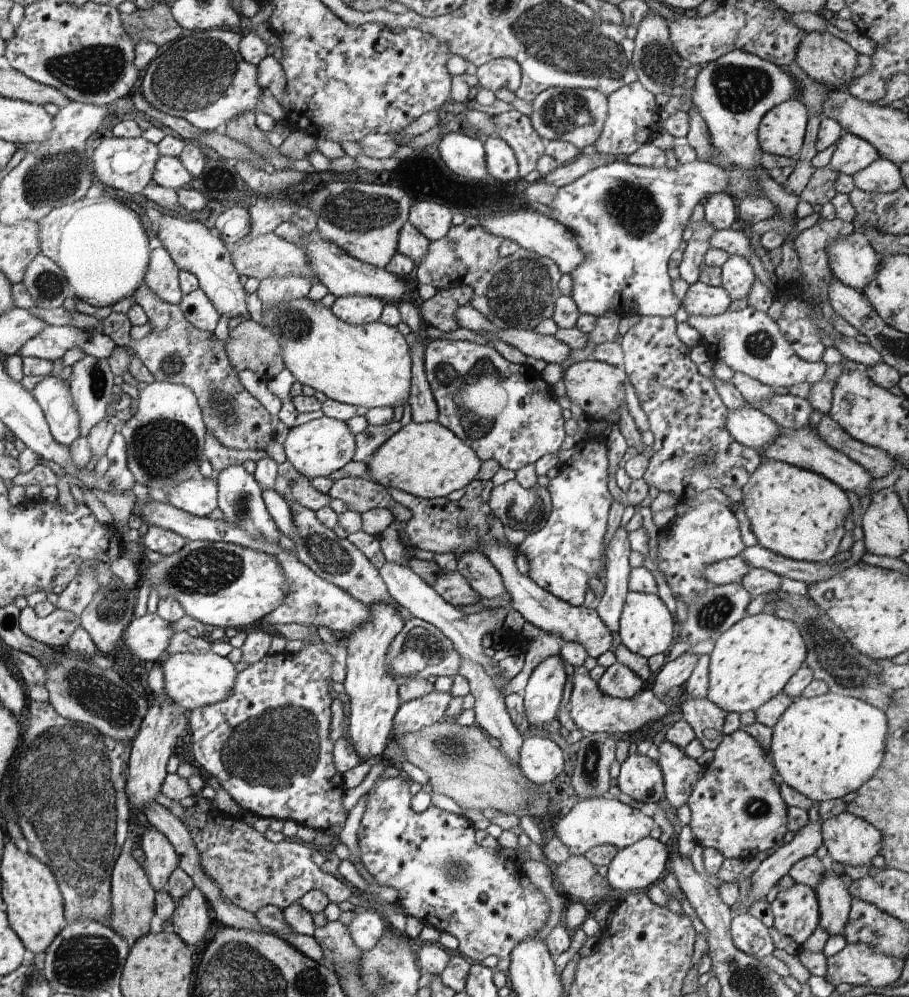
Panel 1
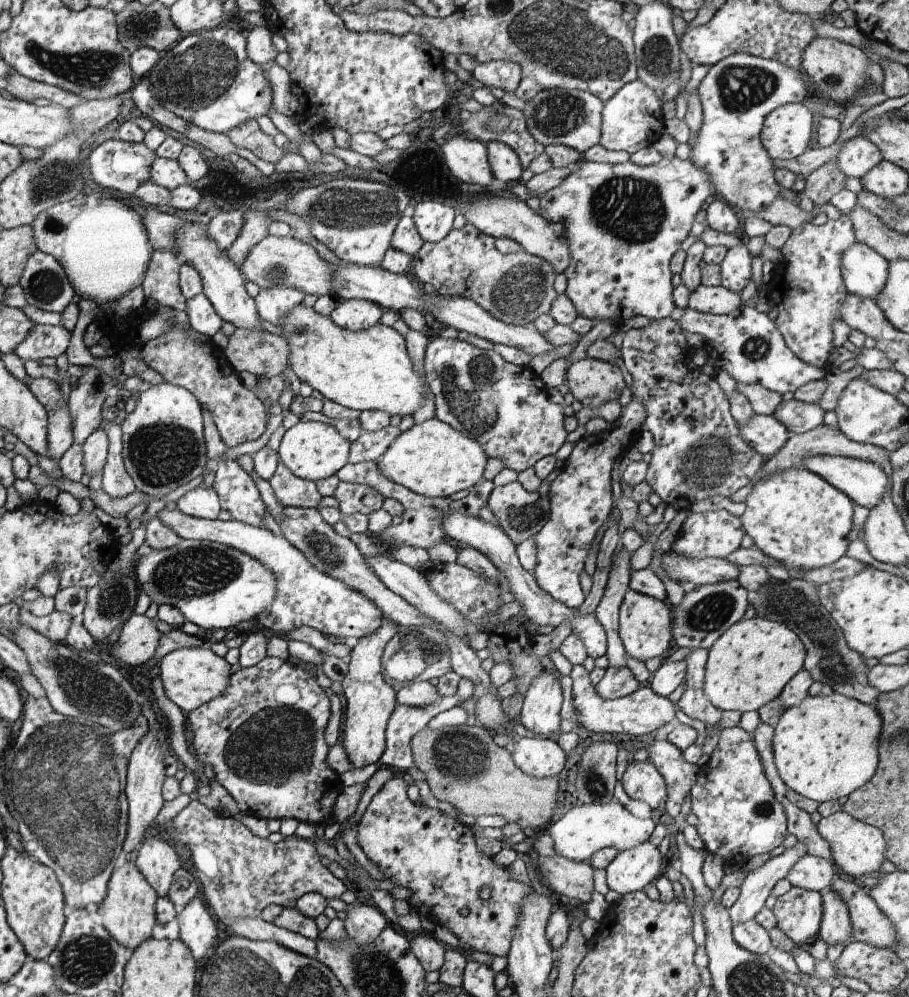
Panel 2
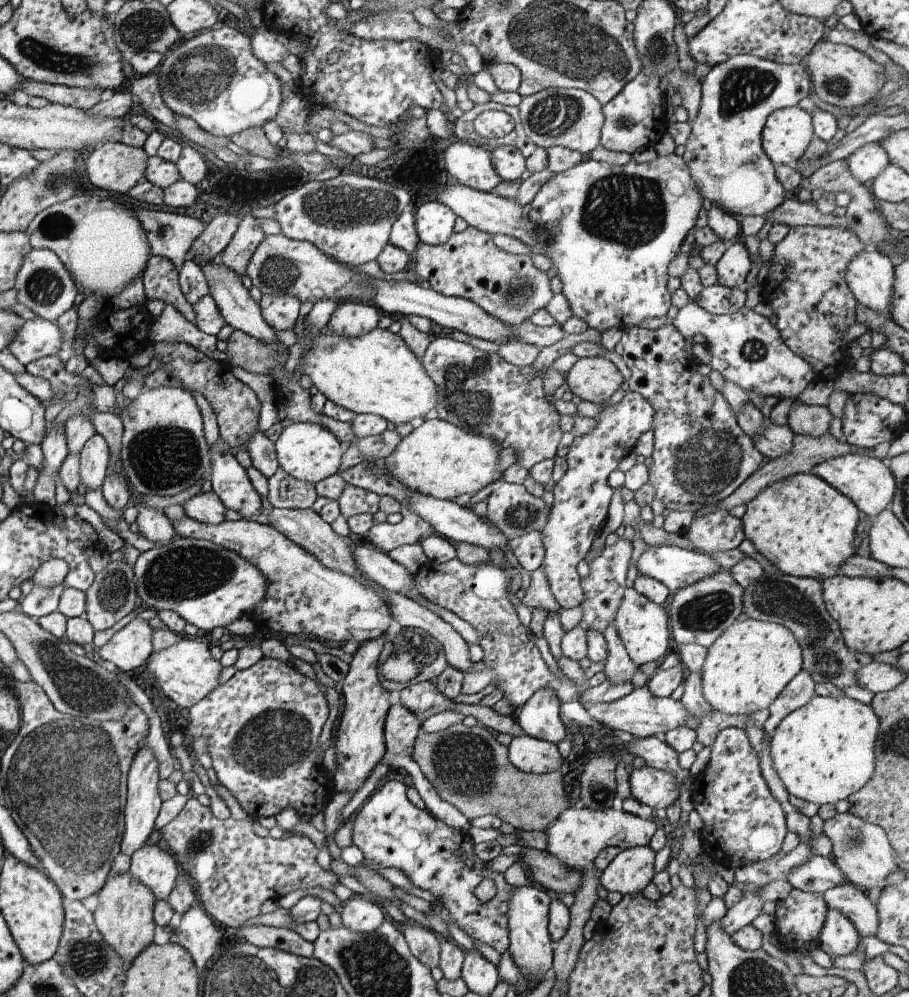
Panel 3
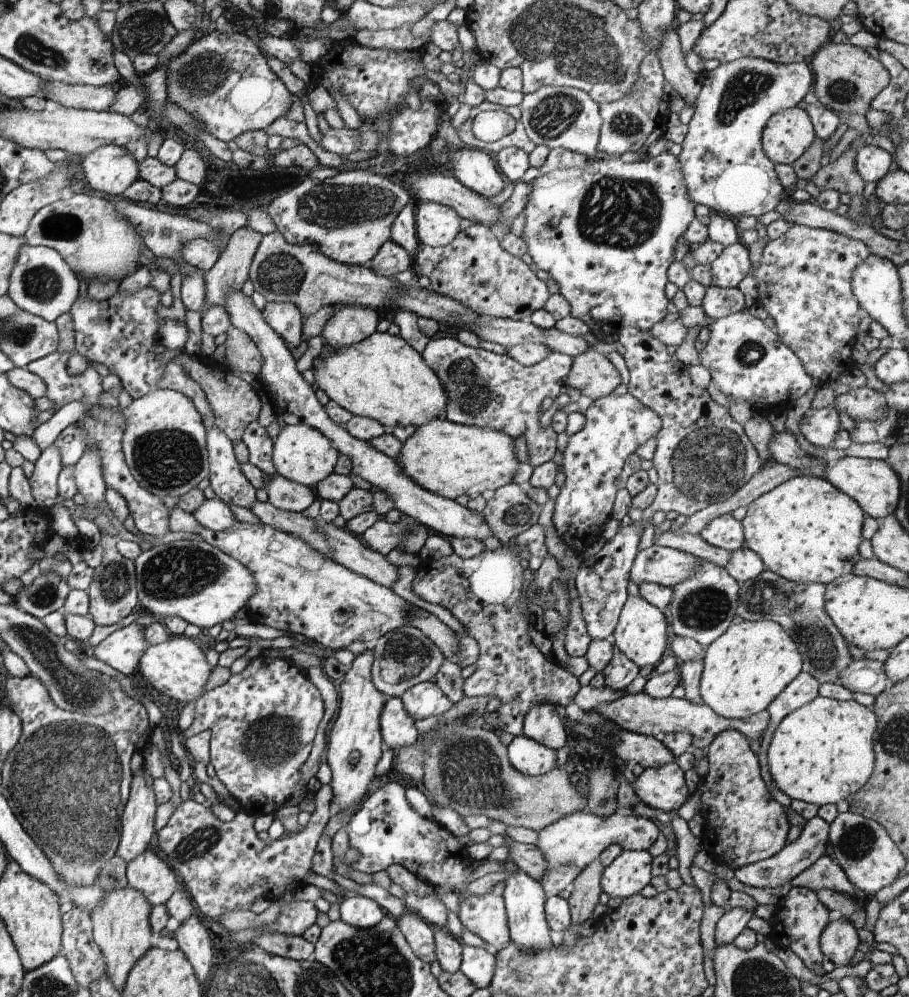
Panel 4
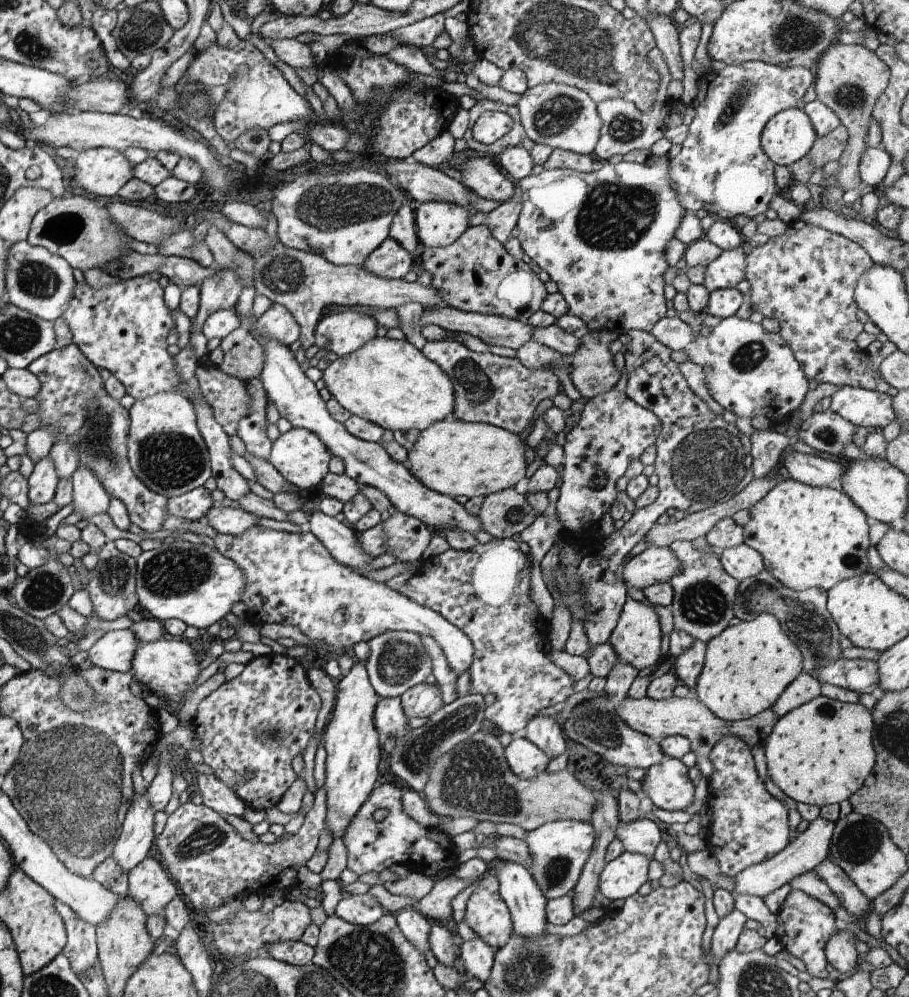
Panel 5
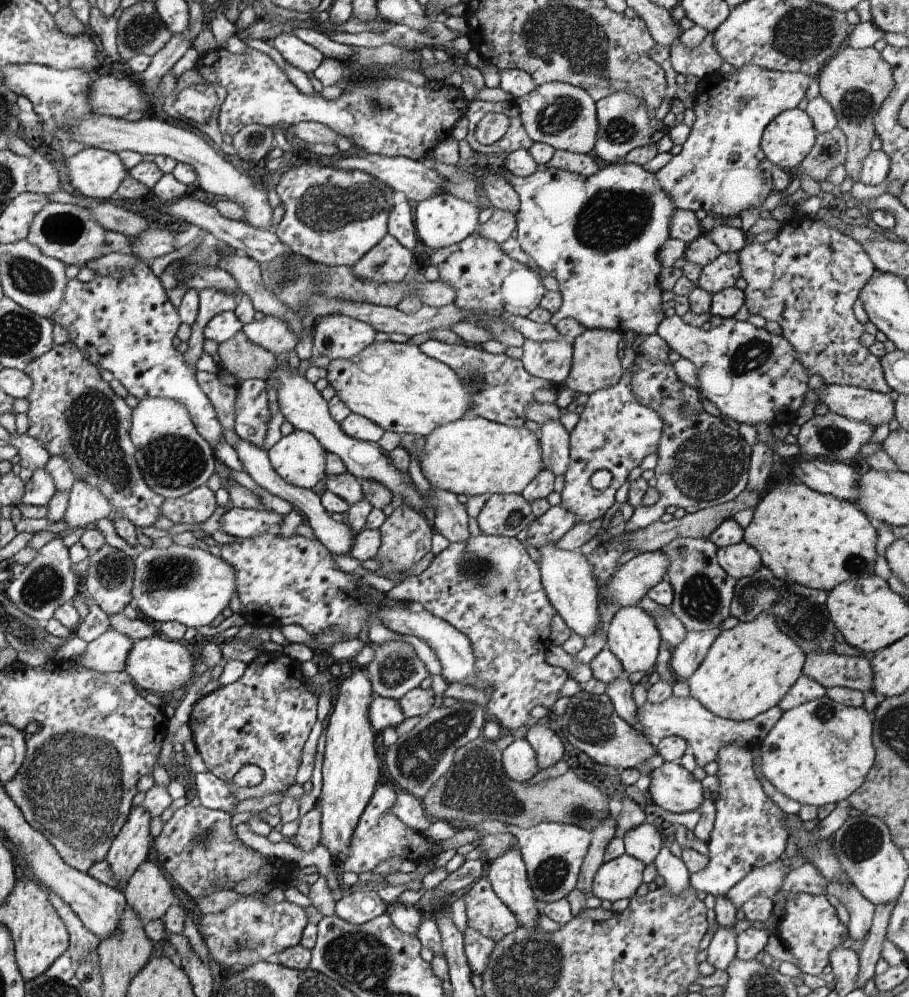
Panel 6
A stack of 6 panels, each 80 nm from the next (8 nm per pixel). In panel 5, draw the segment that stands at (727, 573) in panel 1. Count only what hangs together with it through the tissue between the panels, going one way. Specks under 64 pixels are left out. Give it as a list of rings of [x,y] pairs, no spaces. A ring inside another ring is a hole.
[[[656,546],[644,550],[627,562],[623,579],[627,590],[640,590],[656,583],[670,583],[671,578],[681,571],[680,559],[667,546]]]

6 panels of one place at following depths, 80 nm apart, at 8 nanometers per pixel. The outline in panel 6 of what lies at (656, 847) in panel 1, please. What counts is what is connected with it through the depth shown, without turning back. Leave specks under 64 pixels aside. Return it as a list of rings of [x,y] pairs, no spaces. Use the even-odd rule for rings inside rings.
[[[626,852],[614,860],[605,862],[595,874],[592,896],[612,903],[634,896],[638,886],[642,884],[642,872],[645,867],[642,861]]]

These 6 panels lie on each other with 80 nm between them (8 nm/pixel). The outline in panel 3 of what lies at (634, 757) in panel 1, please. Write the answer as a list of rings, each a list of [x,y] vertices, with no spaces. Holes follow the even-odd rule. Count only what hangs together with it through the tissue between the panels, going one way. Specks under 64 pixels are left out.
[[[648,765],[632,770],[629,785],[633,798],[654,810],[664,810],[679,798],[675,776]]]

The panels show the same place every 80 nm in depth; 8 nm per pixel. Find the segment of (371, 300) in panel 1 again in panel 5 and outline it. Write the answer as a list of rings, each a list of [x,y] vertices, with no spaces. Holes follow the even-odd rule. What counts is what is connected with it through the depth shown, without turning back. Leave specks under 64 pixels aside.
[[[354,308],[326,311],[315,328],[315,348],[325,348],[344,356],[376,337],[378,325],[373,316]]]

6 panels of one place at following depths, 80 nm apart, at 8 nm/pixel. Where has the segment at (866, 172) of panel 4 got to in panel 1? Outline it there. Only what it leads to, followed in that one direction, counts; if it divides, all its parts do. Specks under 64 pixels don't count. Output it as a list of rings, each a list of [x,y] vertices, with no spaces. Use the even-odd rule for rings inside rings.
[[[847,133],[838,142],[830,166],[840,175],[852,176],[878,157],[878,151],[870,142],[854,133]]]

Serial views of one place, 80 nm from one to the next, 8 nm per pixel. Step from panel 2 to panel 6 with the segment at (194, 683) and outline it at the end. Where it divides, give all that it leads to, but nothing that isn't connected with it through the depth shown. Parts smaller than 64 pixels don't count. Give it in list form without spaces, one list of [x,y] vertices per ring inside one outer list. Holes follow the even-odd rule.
[[[154,635],[134,642],[128,653],[124,671],[134,679],[134,682],[138,683],[139,688],[155,694],[155,697],[162,697],[166,693],[178,690],[180,686],[184,687],[184,684],[192,678],[194,660],[190,652],[186,650],[186,646],[180,644],[180,641],[168,640],[165,635]]]

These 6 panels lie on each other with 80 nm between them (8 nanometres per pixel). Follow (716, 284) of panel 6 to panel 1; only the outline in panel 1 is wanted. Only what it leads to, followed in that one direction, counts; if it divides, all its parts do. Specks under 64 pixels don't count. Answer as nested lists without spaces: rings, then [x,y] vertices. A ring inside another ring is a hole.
[[[730,255],[721,266],[721,286],[732,301],[746,299],[754,280],[754,271],[747,258]]]

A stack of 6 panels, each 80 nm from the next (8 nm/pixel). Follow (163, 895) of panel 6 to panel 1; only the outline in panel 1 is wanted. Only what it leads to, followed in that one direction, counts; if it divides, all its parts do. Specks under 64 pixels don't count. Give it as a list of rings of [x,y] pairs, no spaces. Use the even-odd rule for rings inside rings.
[[[150,825],[141,835],[138,847],[146,865],[146,874],[149,874],[150,882],[159,891],[167,889],[169,878],[178,866],[178,854],[168,839],[161,830]]]

